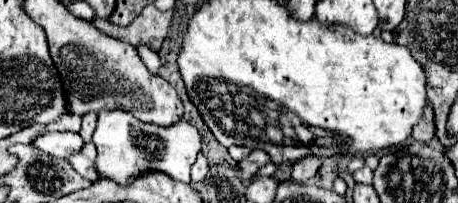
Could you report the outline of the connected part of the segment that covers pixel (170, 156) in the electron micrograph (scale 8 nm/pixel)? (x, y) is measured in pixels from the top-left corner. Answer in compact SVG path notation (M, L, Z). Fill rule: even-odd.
M103 110L99 112L99 122L93 134L93 144L97 148L95 170L99 178L109 178L117 184L131 184L135 178L147 172L167 174L171 180L189 184L191 166L201 150L201 136L195 126L179 120L173 126L145 124L125 110Z

